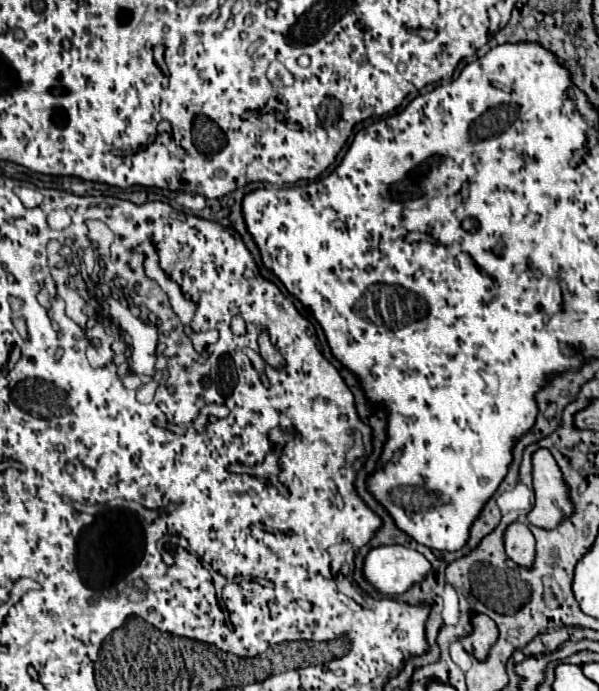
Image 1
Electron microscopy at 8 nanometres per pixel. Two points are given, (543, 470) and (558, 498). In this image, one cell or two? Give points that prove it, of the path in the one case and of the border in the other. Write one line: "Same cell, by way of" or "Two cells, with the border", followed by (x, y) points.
Same cell, by way of (553, 484)

